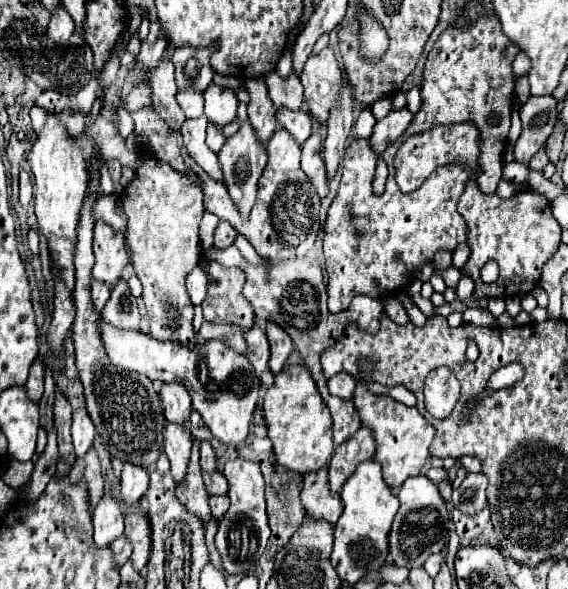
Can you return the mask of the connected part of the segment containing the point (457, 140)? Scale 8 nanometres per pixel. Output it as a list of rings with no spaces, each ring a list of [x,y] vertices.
[[[454,124],[454,126],[438,126],[430,128],[422,134],[408,138],[394,160],[396,166],[396,182],[403,193],[418,189],[437,168],[461,162],[467,171],[476,171],[480,155],[480,132],[476,132],[474,124]]]

